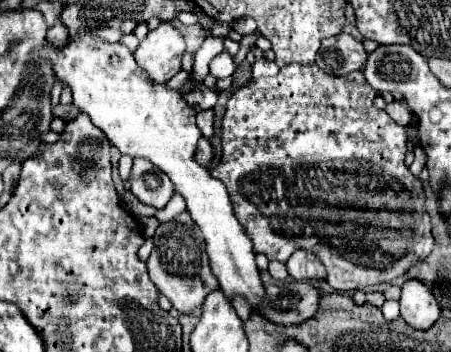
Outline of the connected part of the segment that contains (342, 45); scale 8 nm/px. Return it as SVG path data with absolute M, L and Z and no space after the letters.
M340 33L336 37L324 39L316 55L316 65L332 75L348 75L352 71L362 71L366 59L368 53L364 45L352 35Z

